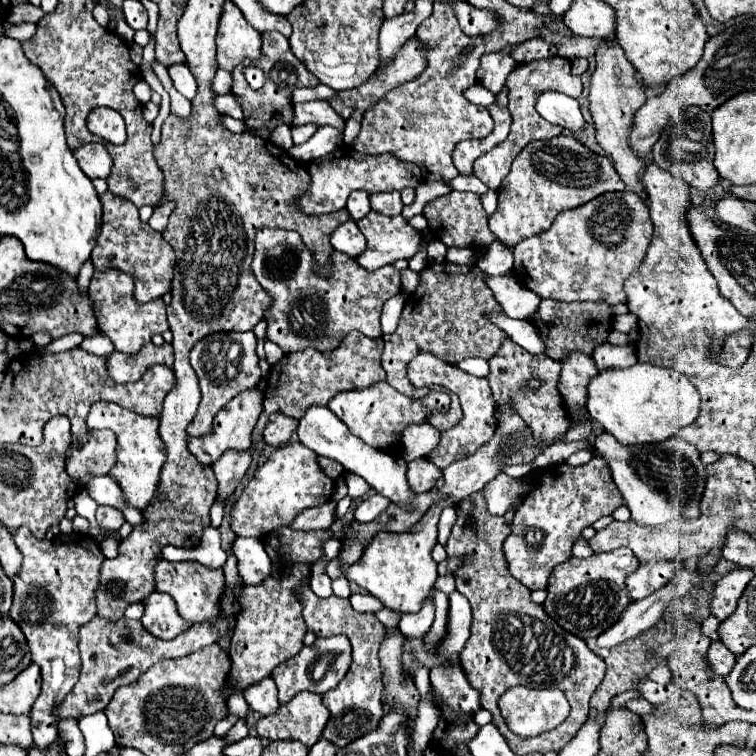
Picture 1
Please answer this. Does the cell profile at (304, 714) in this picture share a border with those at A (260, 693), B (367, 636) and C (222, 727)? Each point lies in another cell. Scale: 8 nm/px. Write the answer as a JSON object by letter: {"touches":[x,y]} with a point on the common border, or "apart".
{"A":{"touches":[270,714]},"B":{"touches":[329,715]},"C":"apart"}

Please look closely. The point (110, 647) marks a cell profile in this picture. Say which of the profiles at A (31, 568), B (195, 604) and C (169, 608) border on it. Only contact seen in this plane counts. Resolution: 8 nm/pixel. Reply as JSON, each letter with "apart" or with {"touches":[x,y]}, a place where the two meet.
{"A":{"touches":[79,671]},"B":{"touches":[207,619]},"C":{"touches":[163,638]}}

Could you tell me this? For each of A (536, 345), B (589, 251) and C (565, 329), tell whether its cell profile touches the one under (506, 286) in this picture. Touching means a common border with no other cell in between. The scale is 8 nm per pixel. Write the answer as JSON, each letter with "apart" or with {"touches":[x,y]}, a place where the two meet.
{"A":{"touches":[515,318]},"B":{"touches":[525,285]},"C":{"touches":[537,309]}}

